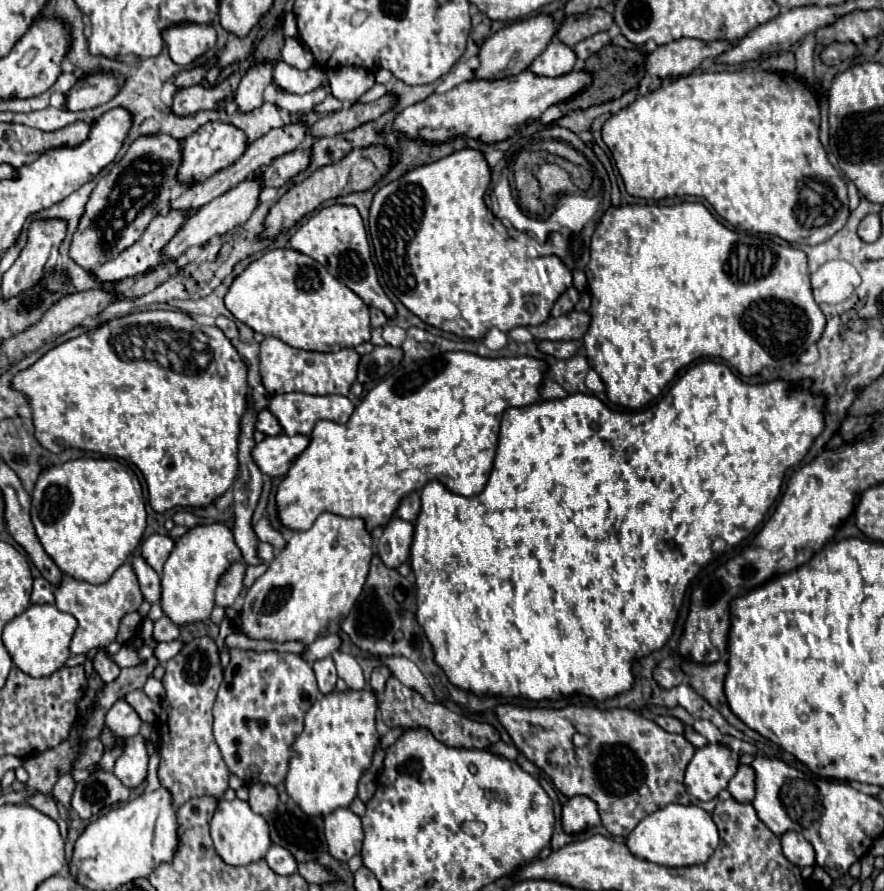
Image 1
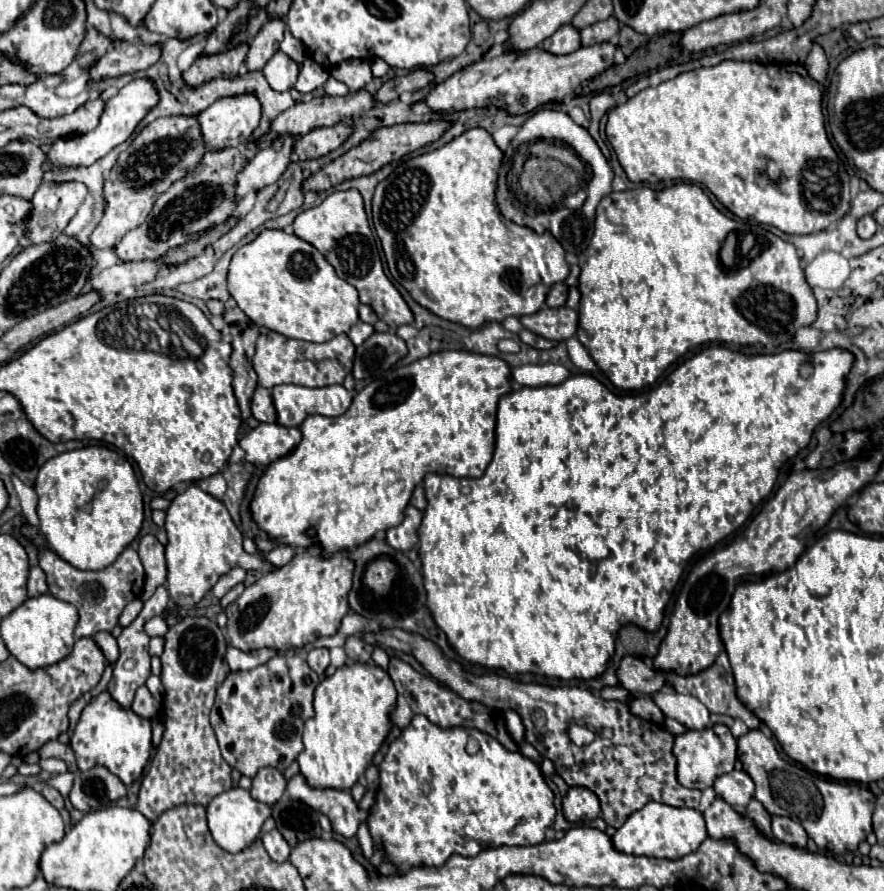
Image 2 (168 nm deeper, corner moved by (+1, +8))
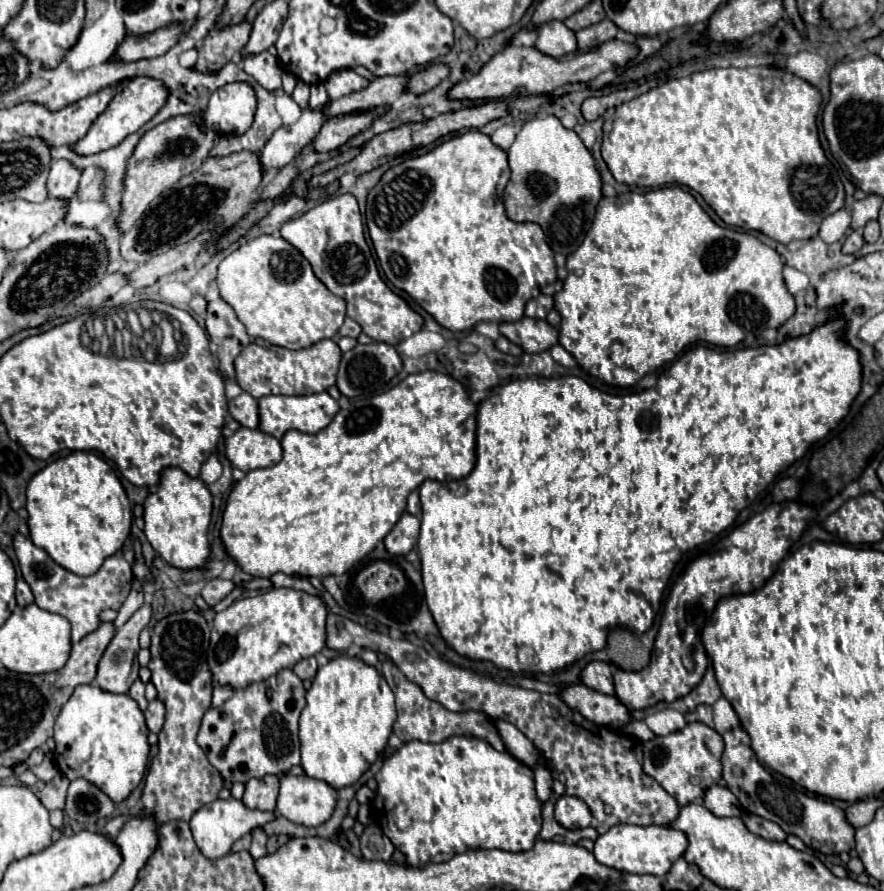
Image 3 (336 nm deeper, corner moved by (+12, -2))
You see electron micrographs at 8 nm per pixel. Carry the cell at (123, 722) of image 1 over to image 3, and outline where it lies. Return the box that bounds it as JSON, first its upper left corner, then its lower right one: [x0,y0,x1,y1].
[95,603,151,693]

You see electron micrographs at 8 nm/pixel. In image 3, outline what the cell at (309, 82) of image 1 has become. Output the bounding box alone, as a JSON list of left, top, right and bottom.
[245,51,283,93]

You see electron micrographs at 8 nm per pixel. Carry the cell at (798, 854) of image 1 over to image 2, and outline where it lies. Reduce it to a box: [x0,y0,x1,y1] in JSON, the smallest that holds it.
[772,817,808,847]

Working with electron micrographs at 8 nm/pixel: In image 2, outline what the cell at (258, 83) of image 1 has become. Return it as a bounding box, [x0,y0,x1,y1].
[246,19,286,69]

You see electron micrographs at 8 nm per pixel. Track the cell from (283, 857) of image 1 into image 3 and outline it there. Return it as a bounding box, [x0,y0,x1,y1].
[249,829,267,859]

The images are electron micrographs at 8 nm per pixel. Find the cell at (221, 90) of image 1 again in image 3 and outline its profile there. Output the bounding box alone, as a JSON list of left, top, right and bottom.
[195,21,251,73]

